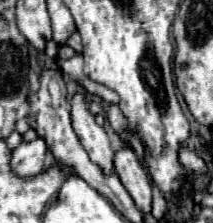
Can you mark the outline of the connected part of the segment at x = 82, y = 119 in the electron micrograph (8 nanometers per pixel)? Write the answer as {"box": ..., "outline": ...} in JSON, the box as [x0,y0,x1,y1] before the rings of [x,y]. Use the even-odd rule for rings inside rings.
{"box":[69,92,113,170],"outline":[[[75,92],[69,100],[71,104],[71,120],[73,130],[79,136],[83,148],[87,150],[89,158],[103,166],[103,170],[113,170],[113,148],[109,146],[109,138],[105,130],[95,122],[95,116],[89,110],[89,102],[83,92]]]}

